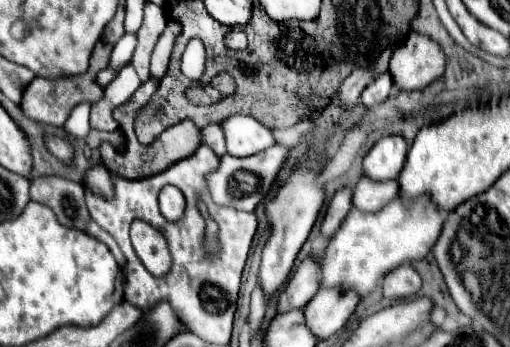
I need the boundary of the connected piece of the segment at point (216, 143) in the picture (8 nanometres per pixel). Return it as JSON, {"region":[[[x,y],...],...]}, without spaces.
{"region":[[[208,125],[200,131],[200,141],[202,145],[208,145],[218,157],[226,153],[226,147],[224,147],[224,133],[220,131],[218,125]]]}

